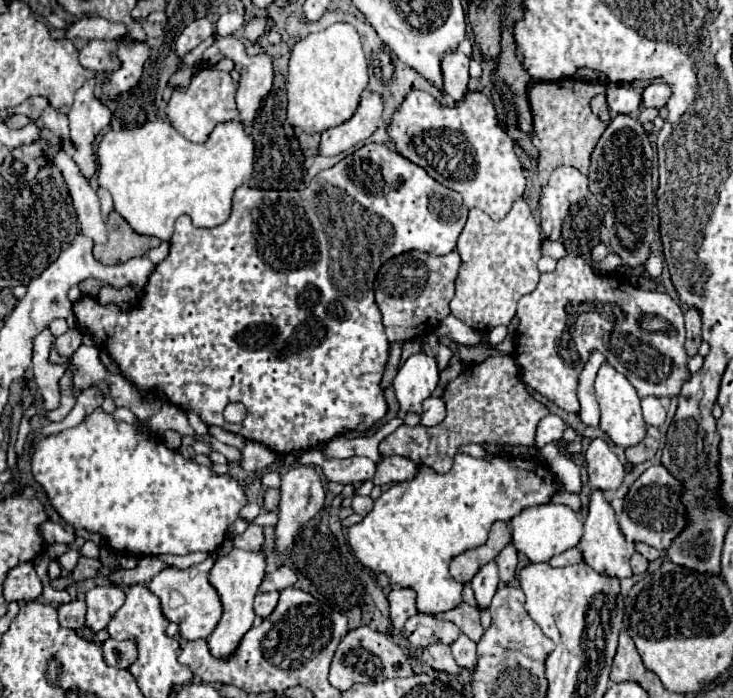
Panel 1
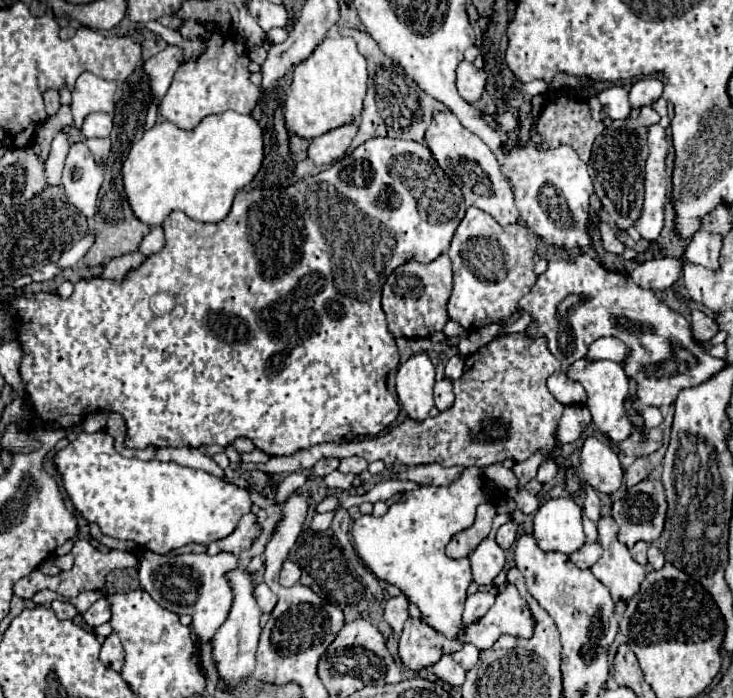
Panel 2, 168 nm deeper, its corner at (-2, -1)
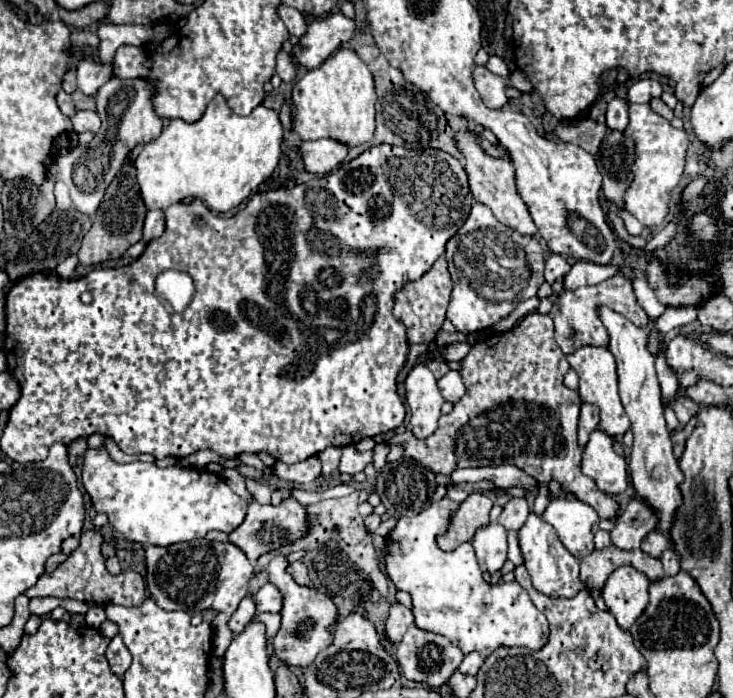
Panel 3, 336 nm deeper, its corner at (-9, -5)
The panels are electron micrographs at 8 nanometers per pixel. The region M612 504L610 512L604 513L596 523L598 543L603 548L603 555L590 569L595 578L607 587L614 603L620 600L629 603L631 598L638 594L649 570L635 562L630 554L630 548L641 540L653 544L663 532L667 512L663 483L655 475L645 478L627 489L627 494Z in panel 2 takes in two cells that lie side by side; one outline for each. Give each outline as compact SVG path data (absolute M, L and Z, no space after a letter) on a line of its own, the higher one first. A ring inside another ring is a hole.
M650 476L627 489L627 494L623 498L613 501L610 509L610 516L616 522L616 538L627 549L632 548L634 544L641 540L653 544L658 540L663 532L663 525L667 512L667 501L663 489L663 483L657 476Z
M604 513L600 520L596 523L597 531L599 533L598 543L603 548L603 555L598 562L591 567L592 574L595 575L597 580L600 580L605 587L611 593L611 599L614 603L623 600L623 602L629 603L631 598L635 597L640 590L641 583L647 575L649 568L641 566L635 562L630 554L630 549L624 546L616 538L616 522L614 522L613 517L609 513Z

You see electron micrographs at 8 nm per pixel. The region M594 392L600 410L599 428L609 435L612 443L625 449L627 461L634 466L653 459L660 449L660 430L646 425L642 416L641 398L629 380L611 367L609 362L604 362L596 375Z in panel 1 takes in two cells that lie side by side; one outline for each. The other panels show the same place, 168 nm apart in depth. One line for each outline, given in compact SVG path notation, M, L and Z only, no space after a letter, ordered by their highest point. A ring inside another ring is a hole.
M604 362L596 375L594 392L600 410L599 428L609 435L610 441L623 449L641 443L647 435L648 425L642 416L641 398L629 380L611 367L609 362Z
M648 426L647 435L641 443L625 449L627 461L631 465L639 465L655 457L657 450L660 449L660 430L657 427Z

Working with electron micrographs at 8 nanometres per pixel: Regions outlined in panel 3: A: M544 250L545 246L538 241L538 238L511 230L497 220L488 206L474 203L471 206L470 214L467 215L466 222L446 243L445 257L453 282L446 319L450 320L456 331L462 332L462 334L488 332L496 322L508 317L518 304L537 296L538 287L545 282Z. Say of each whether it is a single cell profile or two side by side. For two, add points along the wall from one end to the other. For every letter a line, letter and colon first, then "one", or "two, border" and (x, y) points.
A: one

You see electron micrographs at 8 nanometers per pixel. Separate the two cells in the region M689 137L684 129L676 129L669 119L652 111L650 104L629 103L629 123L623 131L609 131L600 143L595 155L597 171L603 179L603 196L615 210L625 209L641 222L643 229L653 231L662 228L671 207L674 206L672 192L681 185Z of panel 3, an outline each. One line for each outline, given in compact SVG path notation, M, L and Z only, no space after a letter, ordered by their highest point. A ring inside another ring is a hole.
M629 103L629 123L623 131L635 143L635 176L624 195L625 210L641 222L643 229L659 230L674 206L672 192L681 185L689 137L684 129L674 128L669 119L653 112L650 104Z
M609 131L600 143L600 148L595 155L597 162L597 171L603 179L601 190L603 196L609 201L610 206L615 210L625 209L624 195L627 187L634 181L634 171L632 166L635 162L635 143L630 137L627 137L624 131Z

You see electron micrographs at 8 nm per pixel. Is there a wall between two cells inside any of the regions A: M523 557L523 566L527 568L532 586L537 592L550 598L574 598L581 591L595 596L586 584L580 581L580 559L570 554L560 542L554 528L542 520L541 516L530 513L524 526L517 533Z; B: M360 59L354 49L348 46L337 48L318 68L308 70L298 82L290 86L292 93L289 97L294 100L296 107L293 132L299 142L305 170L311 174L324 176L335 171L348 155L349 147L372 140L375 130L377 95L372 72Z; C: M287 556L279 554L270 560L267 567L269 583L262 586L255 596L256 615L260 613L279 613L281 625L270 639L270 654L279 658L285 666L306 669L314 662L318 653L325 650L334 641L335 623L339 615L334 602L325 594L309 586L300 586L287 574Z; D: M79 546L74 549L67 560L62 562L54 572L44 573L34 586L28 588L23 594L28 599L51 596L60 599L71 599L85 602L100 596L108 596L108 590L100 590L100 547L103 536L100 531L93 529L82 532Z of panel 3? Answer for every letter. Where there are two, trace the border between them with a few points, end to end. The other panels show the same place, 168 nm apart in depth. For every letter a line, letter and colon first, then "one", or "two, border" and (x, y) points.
A: one
B: two, border (299, 142), (301, 140), (330, 137), (345, 143), (348, 147)
C: two, border (269, 583), (279, 591), (282, 597), (281, 610), (278, 612)
D: one

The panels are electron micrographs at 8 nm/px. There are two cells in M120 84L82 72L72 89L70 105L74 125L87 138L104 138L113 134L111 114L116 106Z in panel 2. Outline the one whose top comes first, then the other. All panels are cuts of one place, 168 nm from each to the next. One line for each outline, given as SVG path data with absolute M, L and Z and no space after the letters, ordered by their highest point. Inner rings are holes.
M82 72L72 89L70 105L74 125L80 129L87 114L92 112L114 113L120 84L100 78L92 72Z
M92 112L87 114L80 127L81 133L87 138L104 138L113 134L111 114L105 112Z

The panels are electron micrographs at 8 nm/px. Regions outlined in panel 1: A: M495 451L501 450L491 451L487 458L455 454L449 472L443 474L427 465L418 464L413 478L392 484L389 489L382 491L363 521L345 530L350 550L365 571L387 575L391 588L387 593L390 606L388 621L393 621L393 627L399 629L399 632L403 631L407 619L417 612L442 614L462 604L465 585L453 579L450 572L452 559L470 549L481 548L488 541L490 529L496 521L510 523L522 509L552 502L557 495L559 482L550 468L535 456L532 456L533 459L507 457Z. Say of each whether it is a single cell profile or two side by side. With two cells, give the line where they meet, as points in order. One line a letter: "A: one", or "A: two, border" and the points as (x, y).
A: two, border (391, 589), (406, 586), (411, 588), (415, 594), (415, 605), (418, 611)

